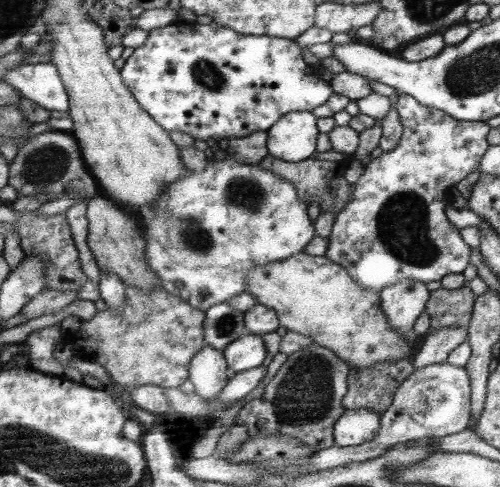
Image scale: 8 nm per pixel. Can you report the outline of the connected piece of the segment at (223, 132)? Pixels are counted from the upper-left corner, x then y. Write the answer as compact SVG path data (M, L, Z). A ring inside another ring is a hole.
M178 20L168 26L152 29L147 32L144 44L135 48L126 58L124 66L120 68L122 78L125 81L127 88L133 93L133 97L137 103L158 123L158 126L164 127L166 132L182 132L188 134L192 138L206 140L213 138L216 140L223 140L224 138L242 138L248 136L251 132L267 131L272 125L276 124L278 120L286 113L293 113L296 111L310 112L316 106L324 105L326 100L332 96L328 81L318 80L312 74L312 68L302 60L300 56L300 48L293 40L286 40L286 38L268 37L268 36L254 36L238 34L237 31L230 27L220 26L218 23L211 22L209 24L198 24L196 22L182 22Z

